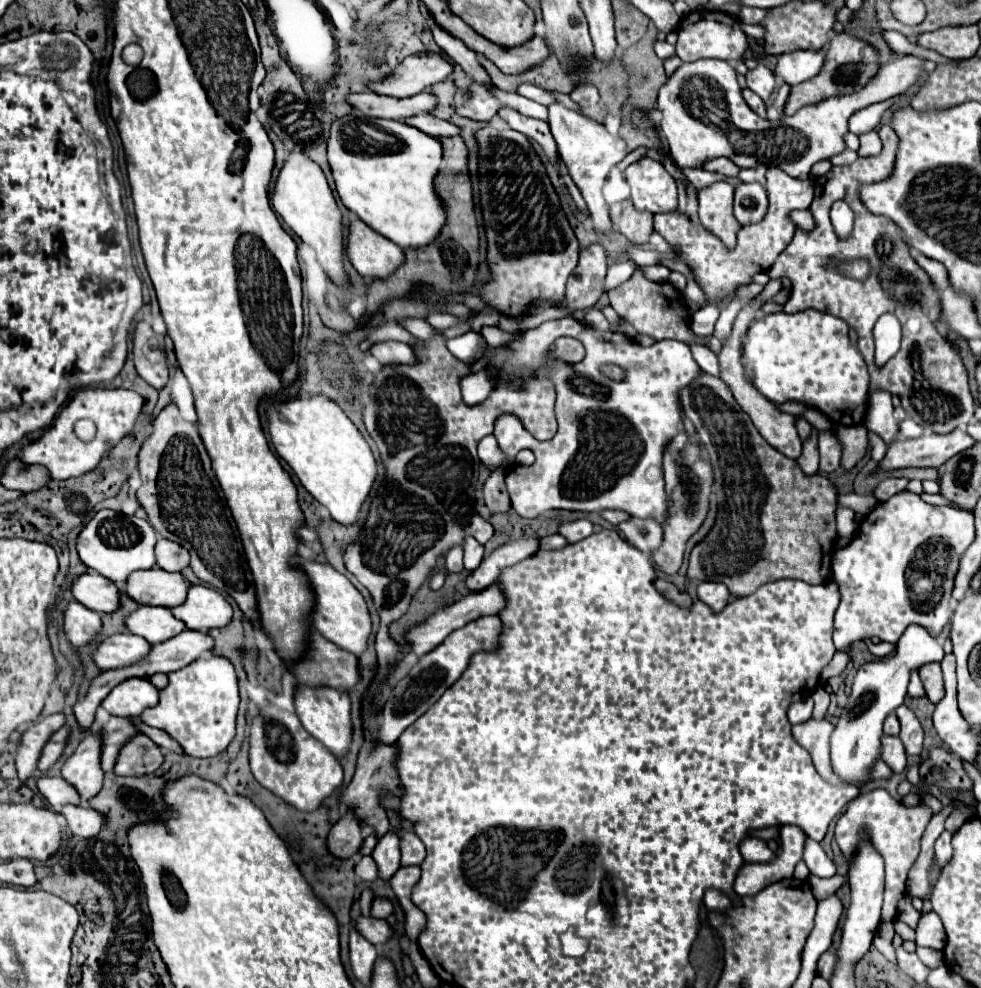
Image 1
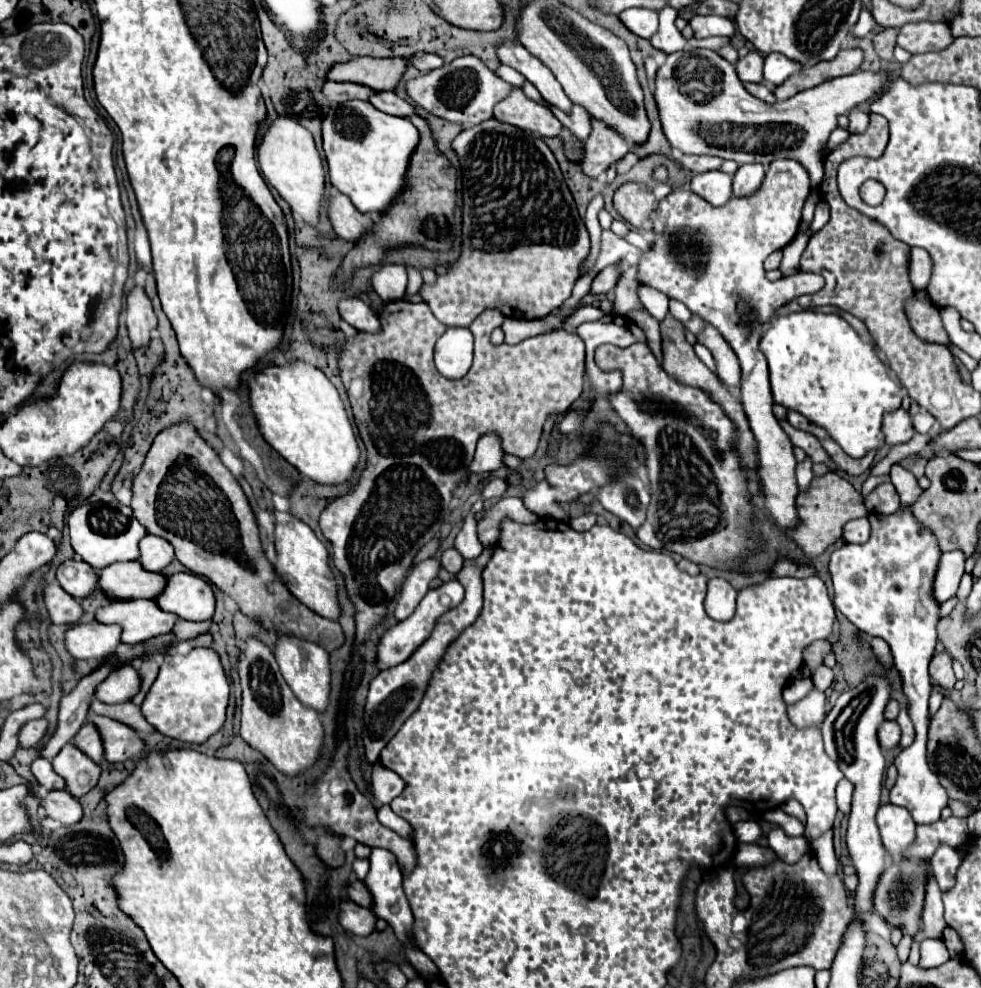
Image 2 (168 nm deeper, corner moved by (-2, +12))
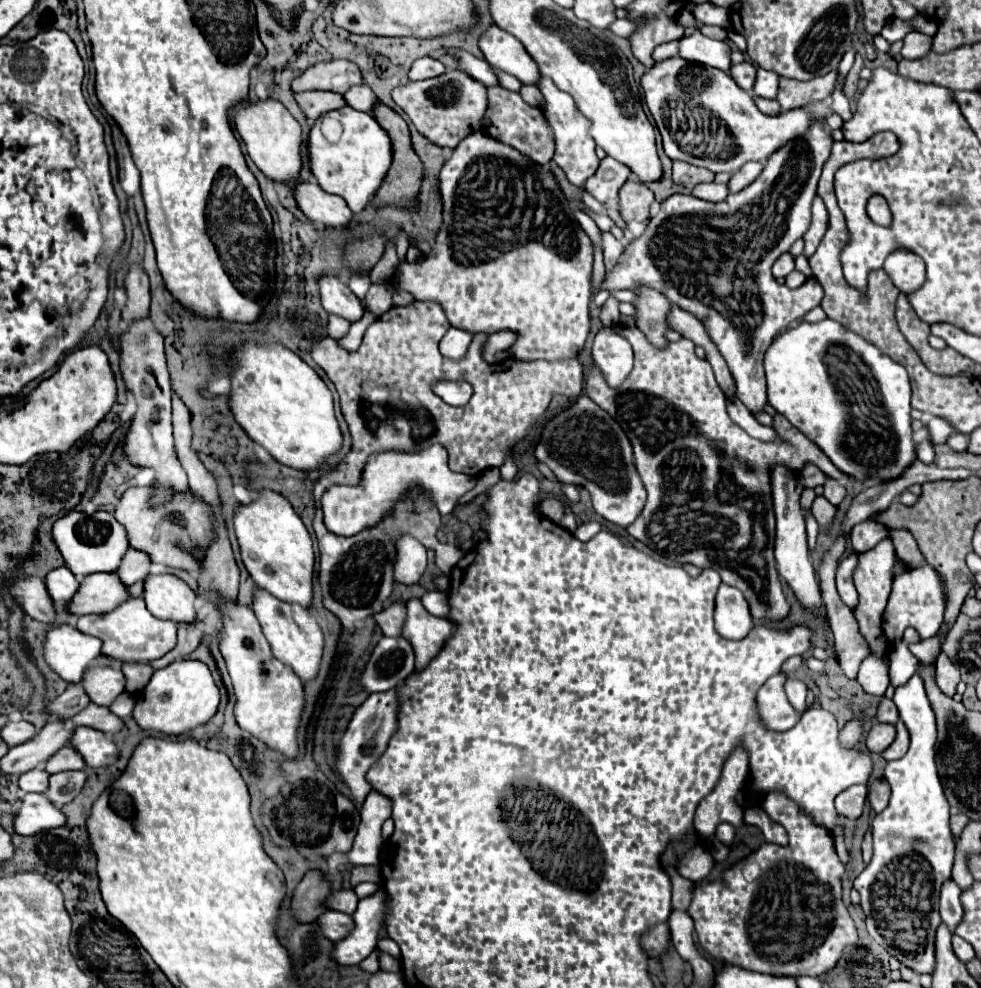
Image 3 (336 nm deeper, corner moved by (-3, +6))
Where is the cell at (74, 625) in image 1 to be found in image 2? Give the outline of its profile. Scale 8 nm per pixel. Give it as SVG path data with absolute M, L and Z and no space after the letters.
M59 584L45 586L43 600L53 624L75 624L83 614L79 600L75 600L73 596L67 596L67 592L59 588Z

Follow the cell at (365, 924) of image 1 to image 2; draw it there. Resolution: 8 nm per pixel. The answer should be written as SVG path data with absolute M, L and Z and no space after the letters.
M343 900L339 906L339 924L357 936L367 936L375 930L375 918L371 916L369 908L359 908L351 904L351 900Z

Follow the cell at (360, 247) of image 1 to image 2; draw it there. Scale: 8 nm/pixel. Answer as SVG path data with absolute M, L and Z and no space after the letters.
M335 194L329 198L327 216L335 234L349 242L355 242L355 238L359 238L359 232L371 226L371 216L359 212L345 194Z

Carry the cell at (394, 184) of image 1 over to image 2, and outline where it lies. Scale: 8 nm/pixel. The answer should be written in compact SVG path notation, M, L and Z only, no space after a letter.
M351 100L331 108L321 126L331 184L347 194L357 210L367 214L383 212L405 184L407 160L419 142L417 128L409 120L379 112L371 102L363 100Z

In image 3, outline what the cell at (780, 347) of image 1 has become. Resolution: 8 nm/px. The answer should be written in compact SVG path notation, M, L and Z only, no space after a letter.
M804 320L782 332L764 354L764 370L770 406L818 444L842 472L856 480L868 480L870 484L900 476L916 460L916 442L912 440L910 428L910 380L904 366L838 322L822 320L812 324Z

